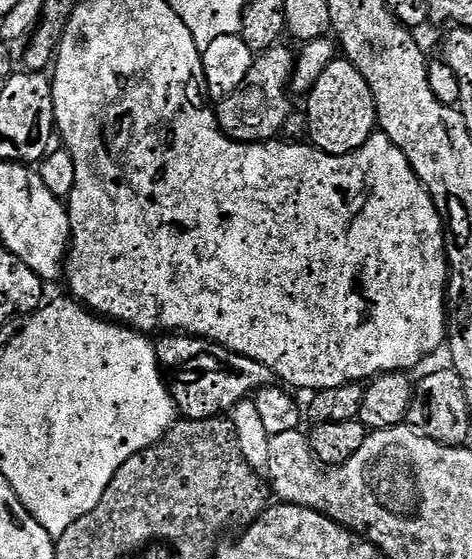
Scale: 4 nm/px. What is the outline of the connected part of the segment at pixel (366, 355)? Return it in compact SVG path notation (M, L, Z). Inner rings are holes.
M177 22L175 26L175 38L166 53L166 62L162 64L162 77L166 81L162 98L168 115L164 118L162 157L151 160L152 176L117 177L114 181L105 181L94 174L97 167L83 167L80 183L74 184L73 191L66 195L71 229L66 280L72 290L71 298L89 311L134 331L185 331L197 340L207 340L209 344L216 344L234 355L243 355L271 374L273 371L281 379L281 384L289 388L301 387L307 393L356 385L359 379L371 381L385 373L411 372L411 367L418 366L431 351L438 350L444 339L444 286L448 283L448 263L444 260L446 235L442 230L441 212L436 210L431 195L420 184L402 149L395 147L386 136L377 139L374 134L357 151L348 155L328 155L307 142L234 142L221 133L220 126L216 124L215 110L210 103L208 107L204 100L206 84L199 46L184 23ZM328 206L332 206L336 215L323 219L320 214ZM347 207L356 207L356 251L348 251L348 243L343 239L344 219L340 214Z

